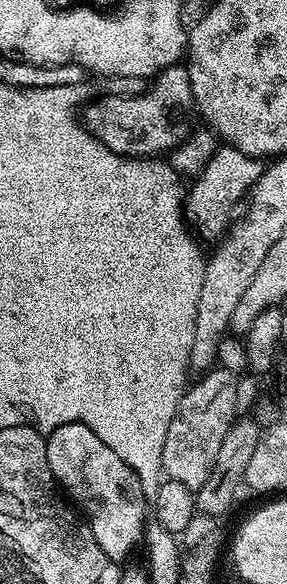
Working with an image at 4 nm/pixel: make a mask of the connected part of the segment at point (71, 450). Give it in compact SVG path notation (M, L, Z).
M83 423L60 425L49 432L46 452L55 480L88 520L107 560L128 558L130 550L143 542L144 534L142 517L146 501L134 471Z

